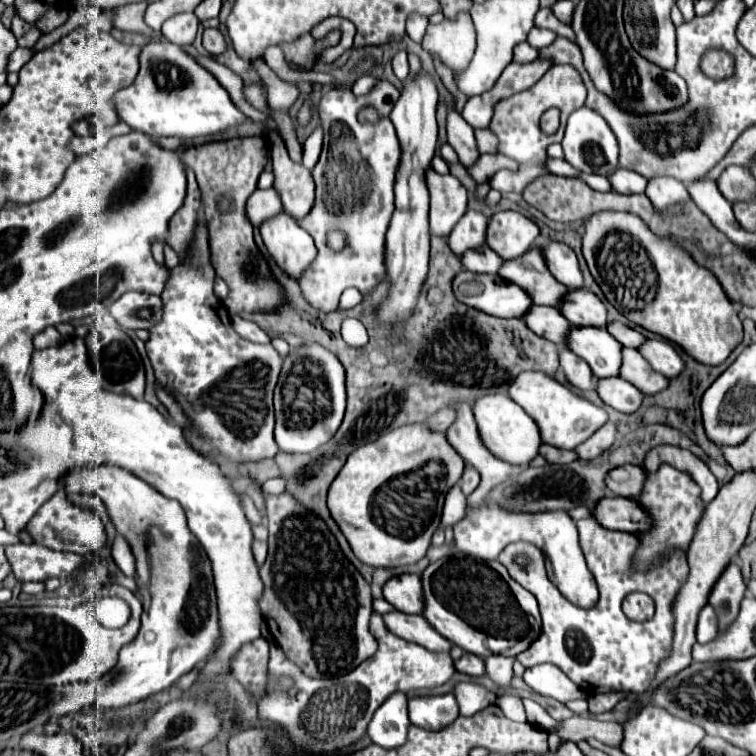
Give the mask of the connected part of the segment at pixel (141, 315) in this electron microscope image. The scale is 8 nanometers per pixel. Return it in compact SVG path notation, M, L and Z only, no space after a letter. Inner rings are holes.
M124 293L110 305L110 315L124 329L150 329L162 319L162 299L148 293Z

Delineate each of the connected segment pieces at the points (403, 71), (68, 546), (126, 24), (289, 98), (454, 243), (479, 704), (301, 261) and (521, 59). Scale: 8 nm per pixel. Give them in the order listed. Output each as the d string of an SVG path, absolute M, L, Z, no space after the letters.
M400 51L396 57L394 57L394 61L392 61L392 67L394 67L394 75L400 79L400 81L404 81L406 77L408 77L408 59L406 59L406 51Z
M58 491L54 493L30 519L26 525L26 531L34 539L34 543L44 545L52 551L72 551L72 553L90 553L90 551L100 551L106 547L106 531L96 513L84 507L76 507L70 501L66 501L66 493Z
M132 3L132 5L124 5L114 9L114 27L120 31L136 31L148 37L156 37L158 33L154 33L150 27L146 27L142 15L146 13L146 3Z
M258 59L252 63L254 69L260 73L262 81L266 83L268 87L268 105L270 109L276 109L276 111L288 111L296 99L300 97L300 91L296 85L292 83L286 83L282 79L278 79L274 75L274 71L264 63L264 59Z
M468 209L466 215L462 215L460 223L456 223L454 231L448 235L448 247L456 255L482 247L486 243L486 223L488 219L480 211Z
M458 683L454 687L460 715L474 715L496 701L496 695L478 683Z
M298 227L298 237L262 237L270 257L284 273L300 281L302 271L316 259L316 245L308 231Z
M526 41L514 47L514 59L512 59L514 63L516 63L516 61L518 61L518 63L532 63L534 59L538 59L538 49L530 47Z

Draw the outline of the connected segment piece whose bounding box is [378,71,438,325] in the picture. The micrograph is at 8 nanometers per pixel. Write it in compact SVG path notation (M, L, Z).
M422 71L416 79L404 81L404 91L390 113L390 121L396 127L398 141L402 147L398 173L396 173L396 211L392 215L388 233L386 233L386 271L390 279L388 299L378 311L378 319L388 325L396 325L412 315L416 299L420 295L422 283L428 273L428 249L430 249L430 193L426 187L426 171L434 157L438 127L436 127L436 103L438 91L432 79Z

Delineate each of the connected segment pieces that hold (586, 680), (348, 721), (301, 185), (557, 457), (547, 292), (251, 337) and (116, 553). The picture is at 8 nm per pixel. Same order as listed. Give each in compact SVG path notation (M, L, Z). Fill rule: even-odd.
M592 517L580 519L576 525L587 566L600 589L600 601L592 609L576 607L558 589L554 589L547 576L544 554L534 545L512 543L498 555L498 561L508 569L510 577L538 599L542 613L540 637L516 659L524 667L552 663L560 667L576 685L584 687L582 691L588 695L610 691L644 693L650 689L650 679L654 679L658 663L670 655L670 639L674 631L674 615L670 615L670 607L674 607L674 599L690 571L686 567L686 559L682 553L674 553L656 571L652 569L646 573L636 573L630 571L630 559L638 549L636 535L604 529ZM520 555L528 559L524 567L516 563L516 557ZM634 591L646 593L656 601L654 621L636 623L624 615L622 599Z
M372 613L370 633L378 641L378 651L360 663L354 671L340 679L310 679L306 677L294 663L290 663L282 649L272 643L268 671L270 679L278 681L282 677L290 677L294 683L290 689L282 691L278 687L268 687L262 701L258 701L258 713L264 721L276 723L288 731L292 743L310 755L332 753L350 743L356 743L364 737L366 727L374 715L374 711L394 693L394 691L410 691L410 689L426 689L444 685L454 669L450 653L432 653L424 647L404 641L390 631L382 621L380 613Z
M268 131L268 141L270 141L270 156L272 160L273 173L276 175L274 179L274 189L282 199L282 211L286 211L288 215L294 215L298 219L302 219L314 205L315 199L315 183L310 170L304 165L290 161L285 143L276 131Z
M540 445L540 451L538 451L548 463L572 463L576 461L576 453L574 451L566 451L566 449L558 449L558 447L552 447L552 445Z
M534 245L518 259L504 261L498 275L502 275L502 279L510 279L510 283L518 283L518 287L522 287L530 299L534 299L534 305L558 307L568 291L550 275L538 245Z
M234 315L232 317L232 325L238 331L238 335L242 335L248 341L254 341L254 343L270 343L270 337L254 321L248 321L248 319L240 317L240 315Z
M116 535L114 545L112 545L112 557L116 561L116 565L120 567L120 571L128 577L136 575L136 567L134 567L134 555L130 551L130 545L126 543L126 539L122 539L122 535Z

